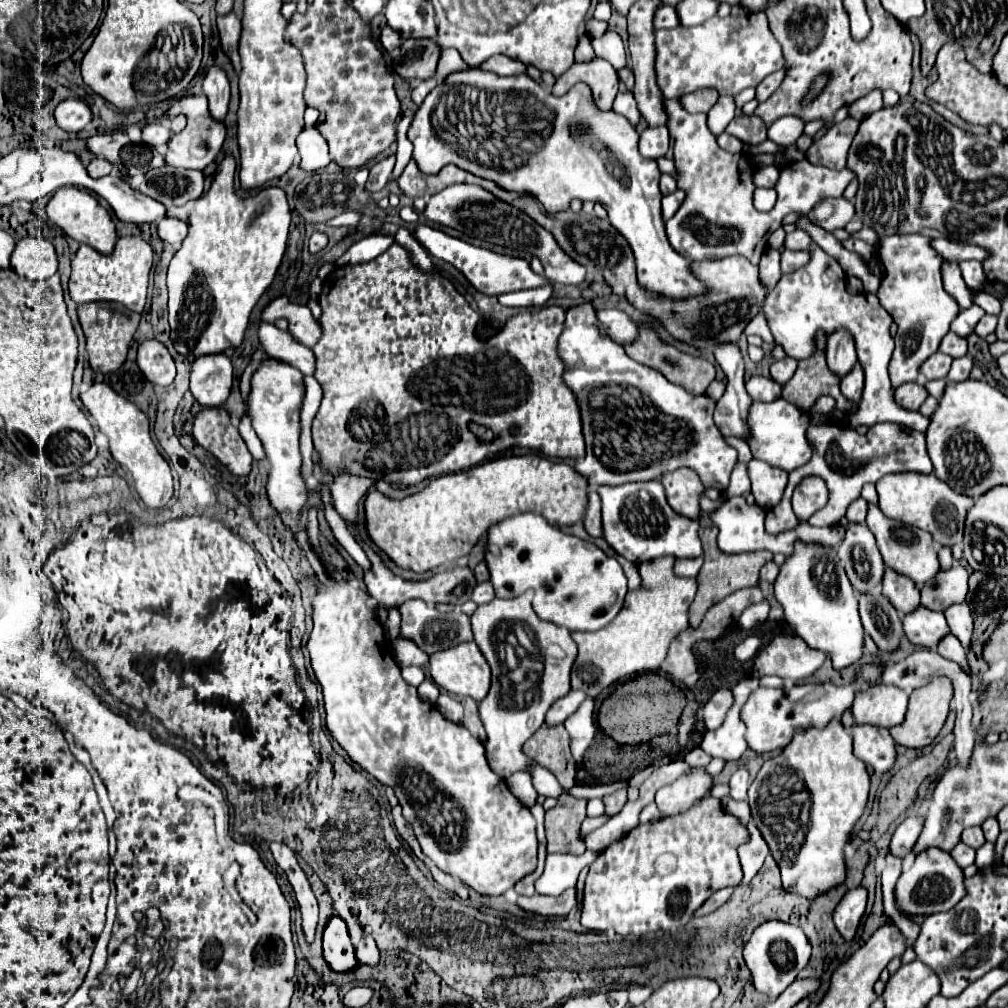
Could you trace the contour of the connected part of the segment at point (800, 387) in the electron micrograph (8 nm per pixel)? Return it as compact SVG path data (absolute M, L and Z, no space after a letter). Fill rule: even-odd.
M824 332L816 334L816 352L812 358L804 358L798 362L796 374L784 384L782 398L796 404L800 410L808 412L820 396L832 396L838 402L842 412L852 410L852 400L844 398L840 392L840 378L834 372L828 372L828 364L824 360L826 338Z

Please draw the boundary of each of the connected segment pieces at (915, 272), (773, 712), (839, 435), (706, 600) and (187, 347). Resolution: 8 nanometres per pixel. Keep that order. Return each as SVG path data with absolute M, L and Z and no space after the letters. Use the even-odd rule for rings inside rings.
M918 234L890 236L878 244L878 256L886 266L878 300L898 324L898 332L894 336L896 350L890 360L890 380L892 386L898 388L904 382L918 380L920 364L938 350L940 340L950 332L950 324L958 316L960 308L942 286L942 256L930 246L930 238Z
M854 682L846 686L834 684L788 684L784 688L758 688L750 694L744 708L740 710L740 718L746 724L746 742L748 748L756 754L782 752L786 744L792 742L796 730L808 728L824 728L830 720L842 718L846 710L852 708L854 694L866 690L868 682Z
M812 414L808 422L808 440L812 444L814 456L806 466L808 476L820 476L828 484L828 504L820 508L810 517L812 526L832 526L838 524L848 506L860 498L860 490L864 484L876 484L880 478L890 472L916 472L916 474L932 474L932 462L926 452L926 438L922 432L916 432L916 438L900 424L880 422L870 426L870 430L862 436L852 428L844 428L844 424L832 424L824 414Z
M708 526L708 528L700 528L700 540L704 546L704 566L698 574L698 592L696 598L690 606L690 626L698 626L700 620L704 618L706 610L724 600L724 596L732 594L734 590L742 590L742 588L752 588L758 584L758 574L760 568L766 564L766 560L772 560L772 552L752 552L752 554L724 554L720 552L718 544L716 544L716 526Z
M226 156L218 166L210 190L200 200L192 200L180 208L168 208L168 216L180 216L180 220L184 220L190 226L190 232L184 238L182 248L174 254L168 268L168 312L172 328L170 338L174 342L174 348L180 354L192 356L206 356L226 352L228 348L238 348L244 340L250 314L260 296L272 284L286 250L290 226L286 194L280 188L272 186L258 192L254 198L240 200L234 192L234 158Z

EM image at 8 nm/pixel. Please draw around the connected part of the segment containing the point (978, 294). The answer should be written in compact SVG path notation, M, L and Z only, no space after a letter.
M970 290L972 292L972 302L978 304L980 308L984 308L984 312L988 314L998 314L1000 312L1000 300L994 298L992 294L984 292L984 290Z

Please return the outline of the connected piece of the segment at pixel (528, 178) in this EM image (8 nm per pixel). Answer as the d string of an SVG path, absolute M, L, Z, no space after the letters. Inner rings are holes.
M480 68L452 72L426 96L424 104L416 110L408 130L408 140L414 146L412 158L424 174L438 174L446 164L456 164L462 170L498 182L506 190L532 194L550 214L568 210L572 198L600 202L608 212L610 224L628 240L634 252L638 284L642 288L648 288L650 292L656 292L672 300L690 300L696 296L704 296L710 290L702 280L698 280L692 274L692 262L676 254L666 238L664 220L660 212L660 170L656 160L640 156L636 128L622 114L614 110L604 112L596 108L592 92L586 88L586 84L574 84L564 96L554 96L528 74L498 76ZM470 88L476 88L484 92L486 98L490 98L490 116L476 116L474 108L470 108L470 114L452 108L474 106L474 102L470 102ZM450 94L460 94L458 104L450 104Z

